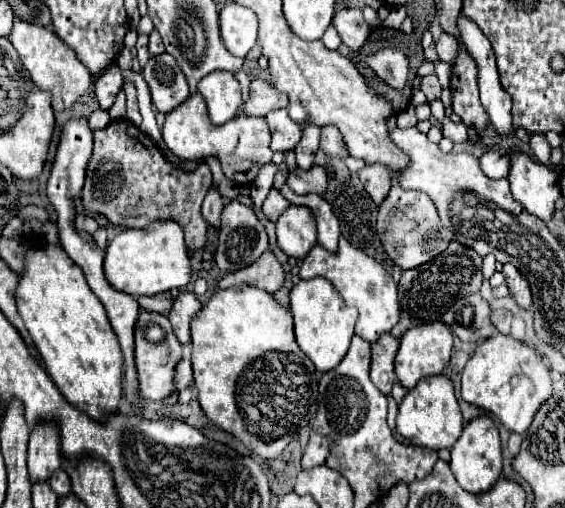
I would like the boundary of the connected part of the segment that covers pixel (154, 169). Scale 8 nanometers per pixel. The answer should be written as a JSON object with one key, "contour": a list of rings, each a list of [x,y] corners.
{"contour":[[[111,121],[105,129],[93,131],[93,157],[87,167],[85,187],[81,191],[83,207],[89,213],[103,215],[109,223],[117,227],[147,227],[155,221],[175,221],[185,233],[185,245],[189,251],[201,251],[207,243],[207,221],[201,215],[201,203],[209,187],[213,185],[211,169],[207,163],[199,165],[195,171],[183,171],[173,167],[157,149],[157,145],[131,121]]]}

